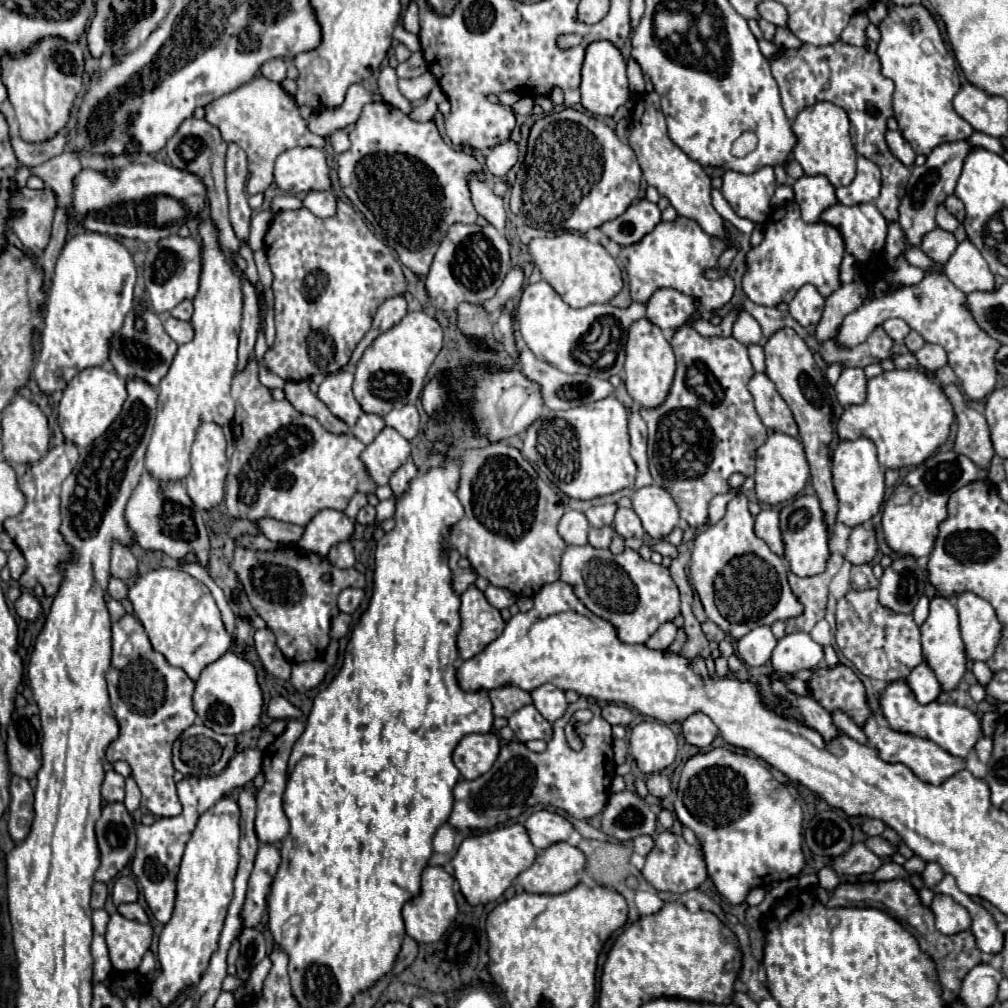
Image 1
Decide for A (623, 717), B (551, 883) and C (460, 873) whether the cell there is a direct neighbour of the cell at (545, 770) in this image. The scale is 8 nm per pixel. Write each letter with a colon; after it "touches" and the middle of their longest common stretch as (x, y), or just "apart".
A: touches (604, 718)
B: apart
C: touches (491, 828)

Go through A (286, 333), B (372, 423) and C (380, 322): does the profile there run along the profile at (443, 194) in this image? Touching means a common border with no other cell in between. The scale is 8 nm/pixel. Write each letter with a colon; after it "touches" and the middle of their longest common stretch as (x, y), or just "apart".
A: touches (376, 235)
B: apart
C: apart

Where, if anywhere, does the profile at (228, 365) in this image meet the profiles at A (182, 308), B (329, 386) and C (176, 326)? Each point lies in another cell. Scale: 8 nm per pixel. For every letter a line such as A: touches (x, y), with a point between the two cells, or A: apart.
A: touches (193, 309)
B: apart
C: touches (193, 335)

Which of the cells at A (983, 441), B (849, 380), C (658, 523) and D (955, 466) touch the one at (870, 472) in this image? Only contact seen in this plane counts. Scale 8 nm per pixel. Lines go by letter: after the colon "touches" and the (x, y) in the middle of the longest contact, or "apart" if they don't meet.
A: apart
B: apart
C: apart
D: touches (882, 502)

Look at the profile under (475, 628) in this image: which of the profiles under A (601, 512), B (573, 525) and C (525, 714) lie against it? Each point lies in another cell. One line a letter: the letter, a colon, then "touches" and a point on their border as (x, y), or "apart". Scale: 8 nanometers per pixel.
A: apart
B: apart
C: apart

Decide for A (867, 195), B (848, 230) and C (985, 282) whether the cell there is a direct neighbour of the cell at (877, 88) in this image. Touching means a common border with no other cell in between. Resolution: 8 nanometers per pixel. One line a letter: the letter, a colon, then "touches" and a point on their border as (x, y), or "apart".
A: touches (879, 170)
B: touches (881, 212)
C: apart

